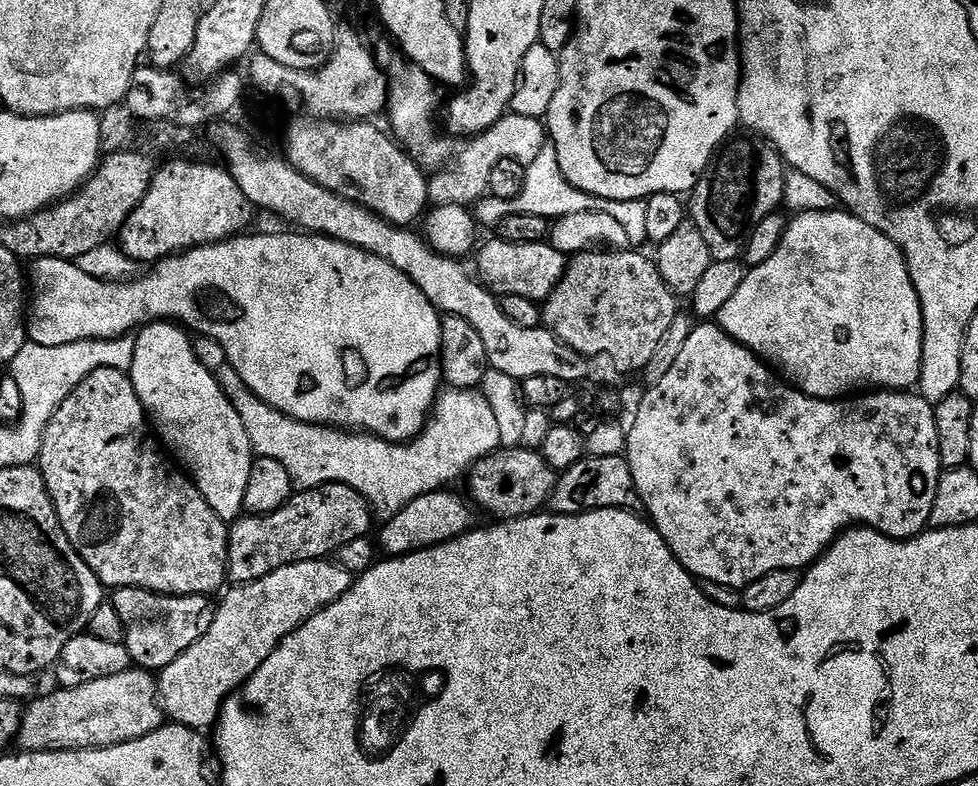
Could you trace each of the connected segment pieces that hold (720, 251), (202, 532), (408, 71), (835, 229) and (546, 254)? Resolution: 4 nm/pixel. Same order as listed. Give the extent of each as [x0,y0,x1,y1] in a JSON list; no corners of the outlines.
[[690,134,786,260],[38,368,229,597],[374,43,454,169],[718,210,924,400],[476,238,565,302]]

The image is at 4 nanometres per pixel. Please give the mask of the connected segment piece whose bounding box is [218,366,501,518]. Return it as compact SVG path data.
M227 366L218 373L220 389L226 394L226 398L238 410L238 418L242 418L242 426L246 426L246 434L250 434L253 453L257 457L265 456L274 458L286 466L293 485L297 489L320 488L323 484L345 484L358 494L367 498L372 506L373 513L377 517L387 518L398 514L414 498L422 494L441 491L451 480L456 480L465 475L472 465L477 464L481 458L501 447L497 419L494 418L493 408L487 402L480 390L475 388L448 388L441 391L435 405L434 415L424 425L420 435L407 442L393 442L381 440L379 436L365 434L360 430L341 430L329 428L327 424L307 424L298 422L278 410L274 410L266 402L262 402L238 378L233 368Z

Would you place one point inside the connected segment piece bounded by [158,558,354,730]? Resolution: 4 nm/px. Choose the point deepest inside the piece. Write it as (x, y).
(254, 618)

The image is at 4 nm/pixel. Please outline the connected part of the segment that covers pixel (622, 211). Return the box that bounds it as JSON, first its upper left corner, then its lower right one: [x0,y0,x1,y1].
[490,142,647,246]

